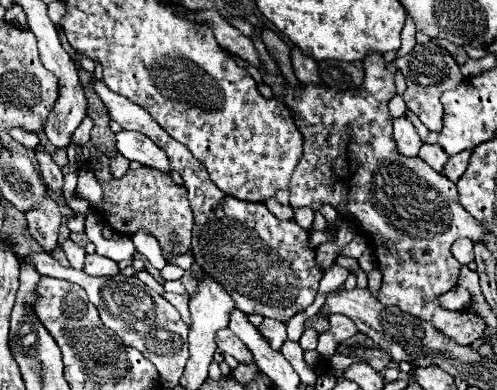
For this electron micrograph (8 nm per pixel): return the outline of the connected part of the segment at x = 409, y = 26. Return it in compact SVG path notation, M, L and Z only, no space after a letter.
M407 17L405 19L405 27L403 27L403 31L401 31L401 39L403 39L403 45L401 45L401 49L397 51L397 57L403 57L403 55L407 55L409 51L413 51L413 47L415 47L415 23L413 23L413 19L411 17Z

